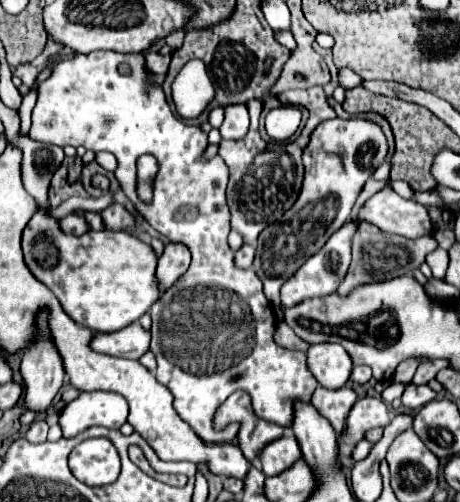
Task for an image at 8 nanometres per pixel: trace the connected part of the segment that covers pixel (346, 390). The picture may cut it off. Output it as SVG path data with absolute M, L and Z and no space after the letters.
M318 386L312 396L312 406L332 424L338 436L342 436L346 428L346 412L356 404L356 392L350 386L328 390Z

